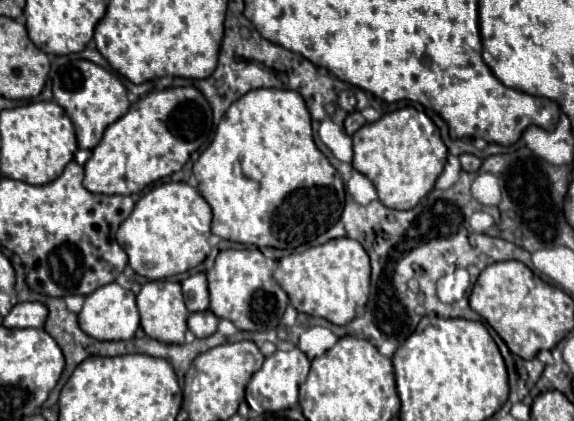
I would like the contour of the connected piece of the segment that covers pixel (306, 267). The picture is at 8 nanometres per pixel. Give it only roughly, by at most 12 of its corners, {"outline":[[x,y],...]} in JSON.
{"outline":[[354,239],[280,259],[296,311],[348,325],[368,301]]}

